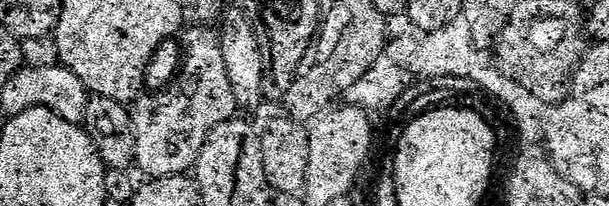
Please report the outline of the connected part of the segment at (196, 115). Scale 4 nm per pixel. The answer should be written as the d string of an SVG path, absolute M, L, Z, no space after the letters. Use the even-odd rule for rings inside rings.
M189 24L179 34L178 41L184 44L184 62L168 89L160 89L149 97L141 95L130 105L134 165L148 177L165 177L191 170L204 146L206 135L210 135L213 127L227 121L238 109L234 93L230 91L230 79L226 79L226 63L222 63L217 30L195 24Z

